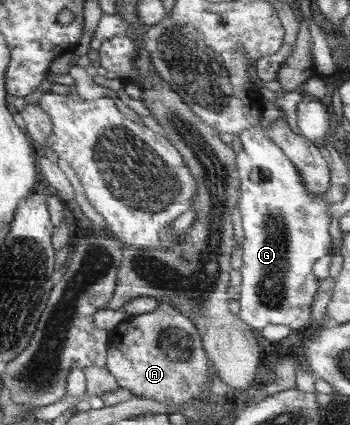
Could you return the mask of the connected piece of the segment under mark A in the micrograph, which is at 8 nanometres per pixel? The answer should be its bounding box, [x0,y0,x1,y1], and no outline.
[106,302,213,405]

